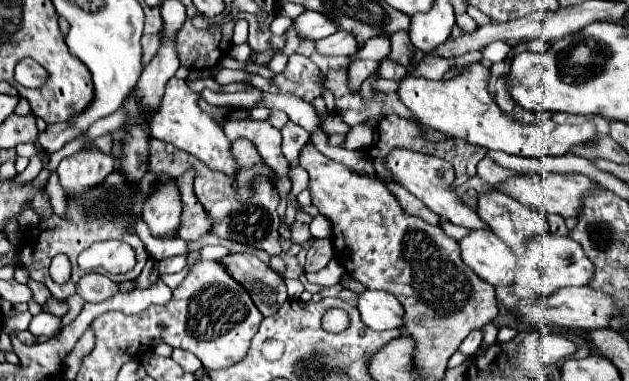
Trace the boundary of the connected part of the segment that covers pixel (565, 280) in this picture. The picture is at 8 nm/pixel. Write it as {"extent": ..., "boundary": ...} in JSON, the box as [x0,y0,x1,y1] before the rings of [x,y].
{"extent":[515,233,595,297],"boundary":[[[557,233],[533,237],[525,245],[525,257],[519,261],[519,269],[515,275],[517,285],[527,285],[537,297],[551,297],[557,289],[569,285],[589,285],[593,279],[595,265],[585,257],[581,245],[571,237],[561,237]]]}

